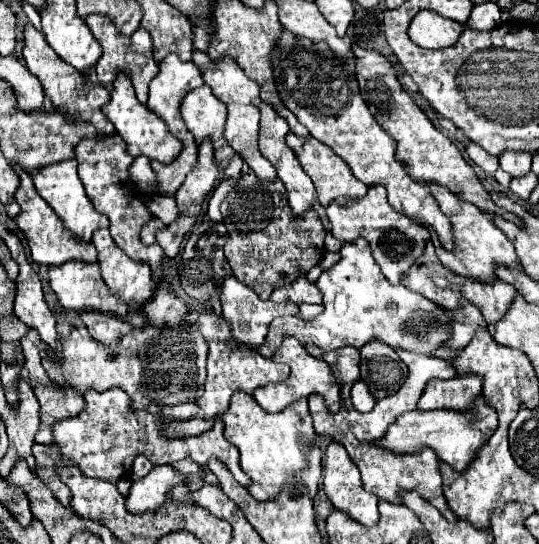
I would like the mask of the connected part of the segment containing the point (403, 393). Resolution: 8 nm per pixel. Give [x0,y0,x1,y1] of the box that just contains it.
[308,347,458,521]

